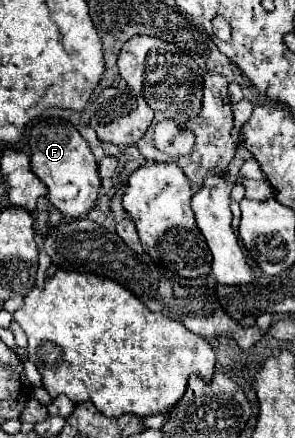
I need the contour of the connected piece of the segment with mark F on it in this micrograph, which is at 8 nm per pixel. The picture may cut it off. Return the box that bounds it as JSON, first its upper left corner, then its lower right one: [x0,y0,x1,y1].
[28,119,102,219]

